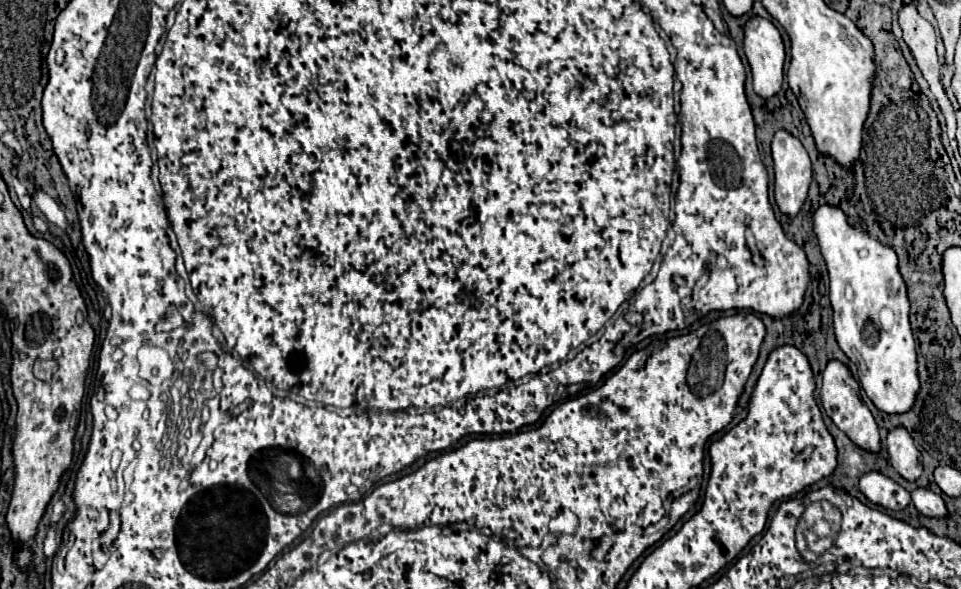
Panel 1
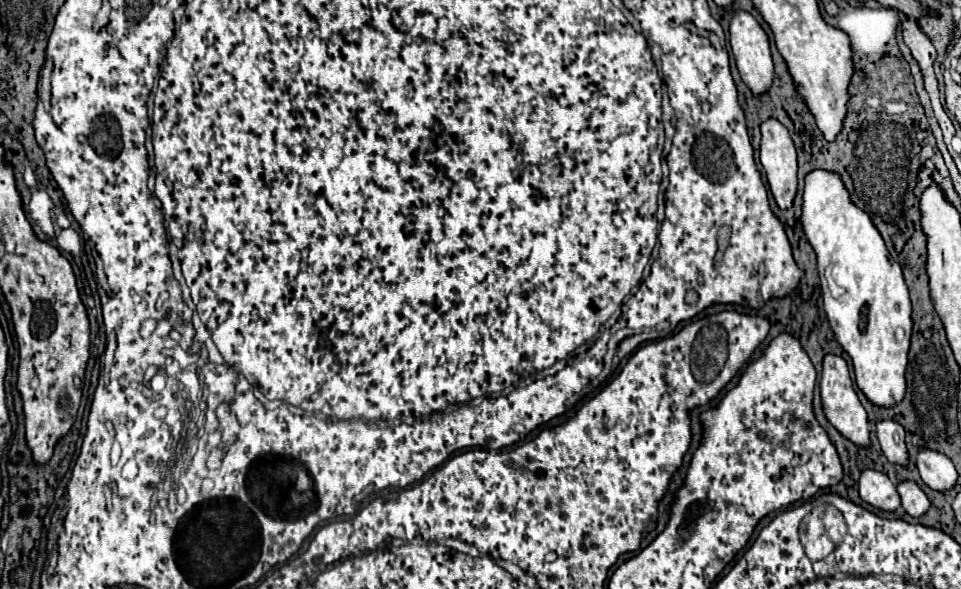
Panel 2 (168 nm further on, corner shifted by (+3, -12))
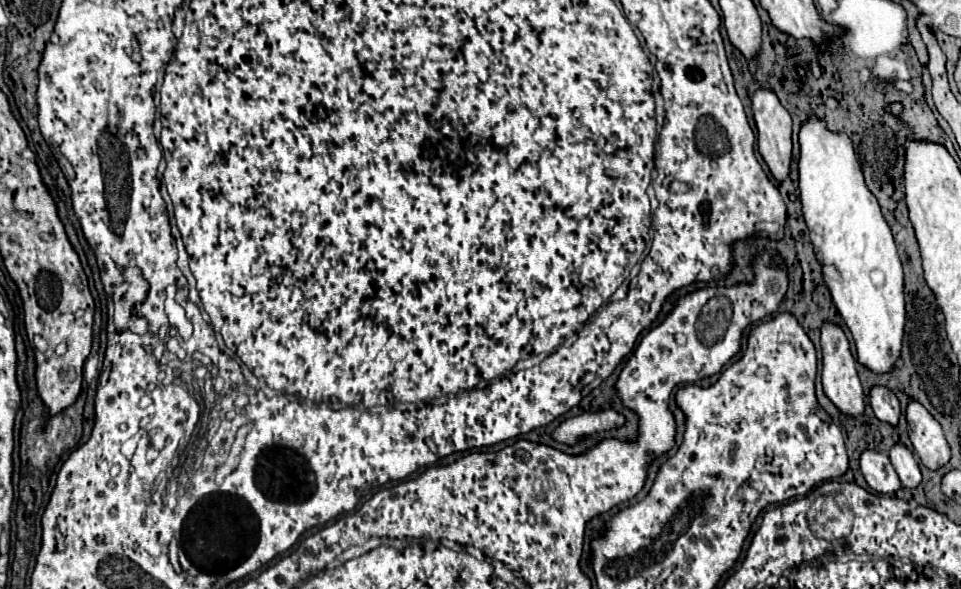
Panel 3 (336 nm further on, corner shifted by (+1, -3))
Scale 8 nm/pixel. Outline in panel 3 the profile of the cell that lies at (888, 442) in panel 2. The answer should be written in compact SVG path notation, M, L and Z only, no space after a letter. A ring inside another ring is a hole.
M876 385L870 389L870 397L868 397L876 417L880 421L888 421L890 425L896 425L898 423L898 417L900 417L900 403L896 399L896 395L888 389L888 387L882 387L882 385Z

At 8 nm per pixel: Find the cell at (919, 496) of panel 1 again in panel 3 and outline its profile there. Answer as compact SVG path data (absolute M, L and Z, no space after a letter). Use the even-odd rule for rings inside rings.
M894 443L888 451L890 455L890 461L902 481L904 487L916 487L920 481L922 481L922 475L920 475L920 467L918 467L918 461L914 459L914 453L902 445L902 443Z

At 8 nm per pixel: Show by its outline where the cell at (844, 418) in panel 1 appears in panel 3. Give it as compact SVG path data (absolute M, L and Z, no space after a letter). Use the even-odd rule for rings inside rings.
M824 323L822 325L822 385L828 395L828 399L846 415L860 415L864 411L864 391L856 373L856 361L850 353L848 339L842 331L842 327L834 323Z

